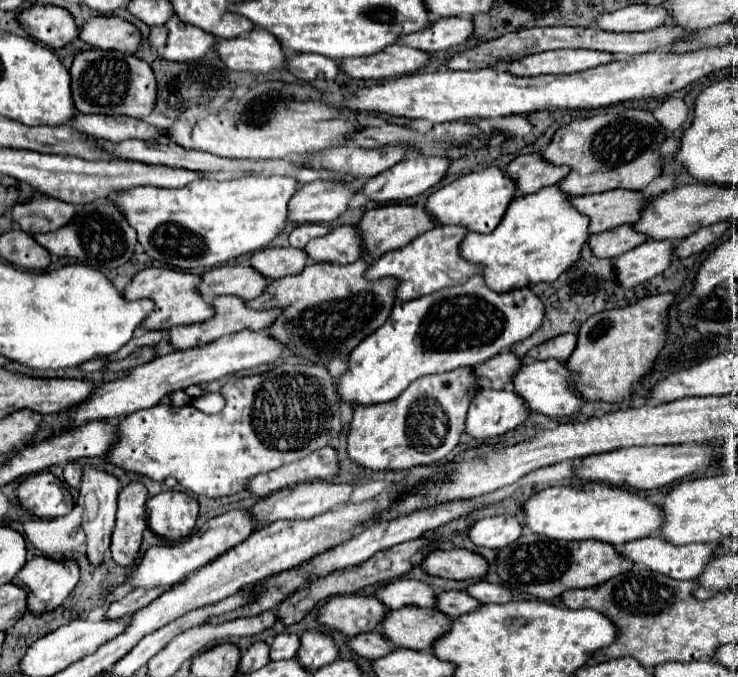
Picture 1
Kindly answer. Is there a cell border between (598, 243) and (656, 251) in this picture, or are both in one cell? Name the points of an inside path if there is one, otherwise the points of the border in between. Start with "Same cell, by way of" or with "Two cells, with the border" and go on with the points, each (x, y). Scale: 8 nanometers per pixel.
Two cells, with the border (613, 261), (619, 255), (624, 255), (627, 251), (632, 251), (635, 247), (642, 245), (648, 238)

